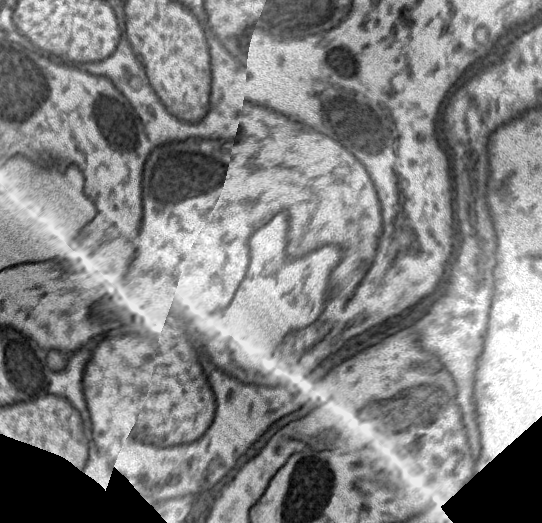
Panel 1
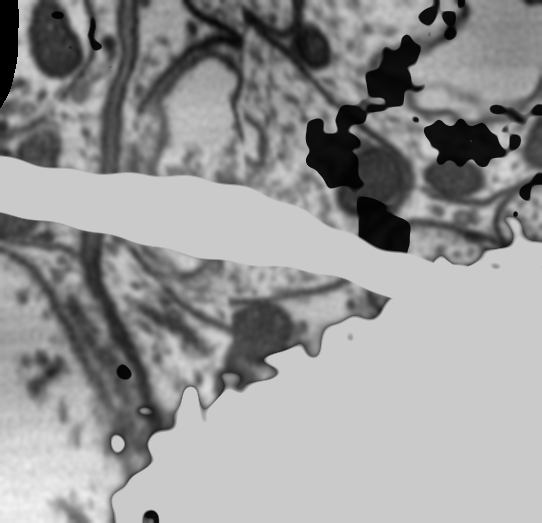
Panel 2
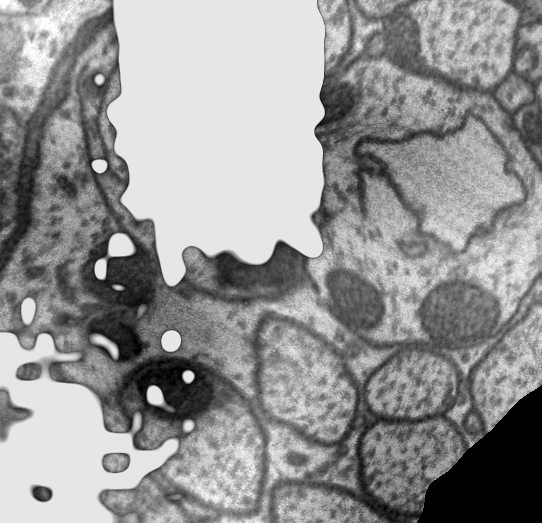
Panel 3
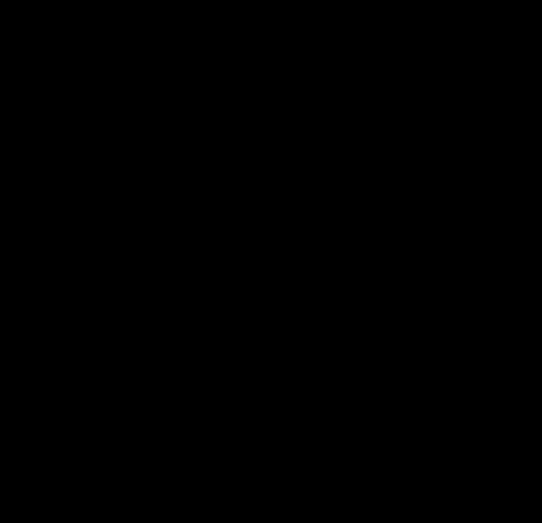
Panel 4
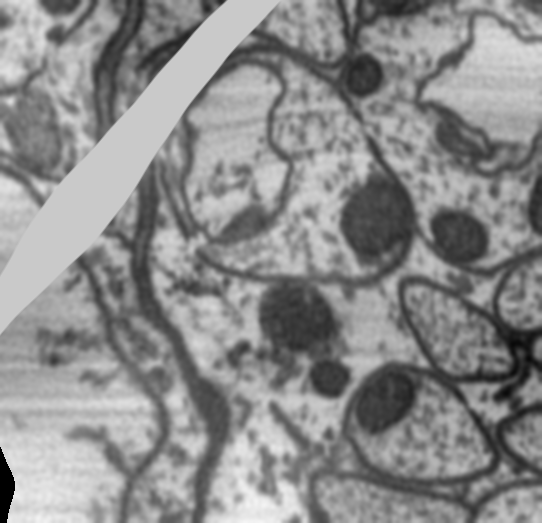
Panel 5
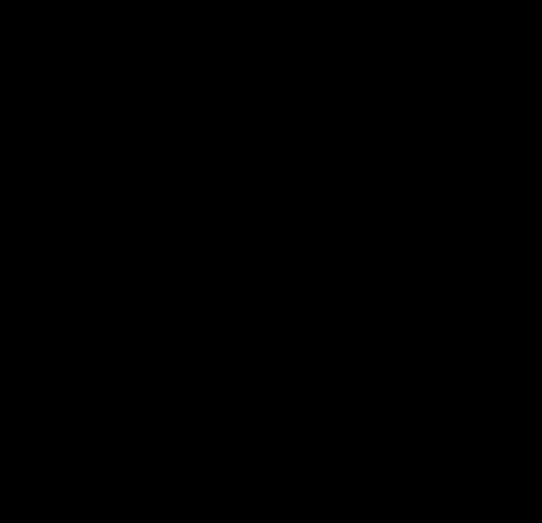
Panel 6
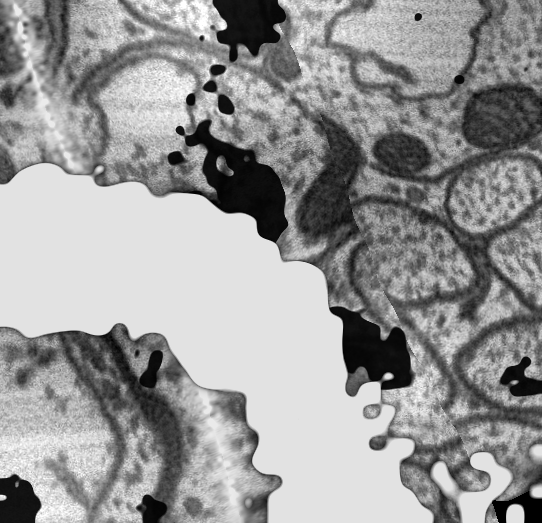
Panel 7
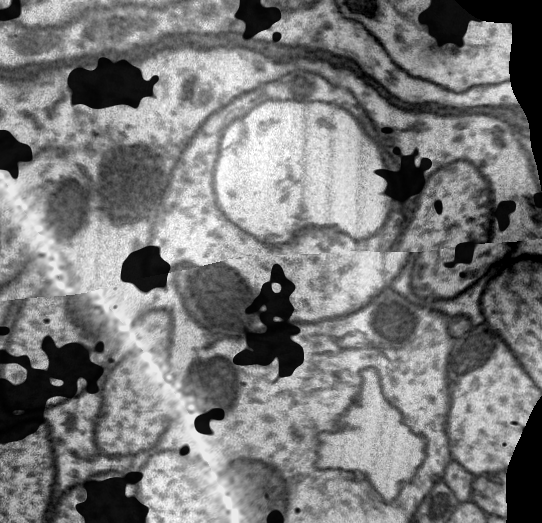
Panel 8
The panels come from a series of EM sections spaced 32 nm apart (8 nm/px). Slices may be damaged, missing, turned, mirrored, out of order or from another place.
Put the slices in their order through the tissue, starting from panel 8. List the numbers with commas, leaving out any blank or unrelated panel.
8, 3, 5, 7, 2, 1

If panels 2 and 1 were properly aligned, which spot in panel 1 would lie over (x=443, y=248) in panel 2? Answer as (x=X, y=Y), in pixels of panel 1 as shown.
(x=169, y=74)

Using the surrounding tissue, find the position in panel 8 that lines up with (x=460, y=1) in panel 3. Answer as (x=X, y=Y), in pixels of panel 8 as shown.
(x=520, y=401)

